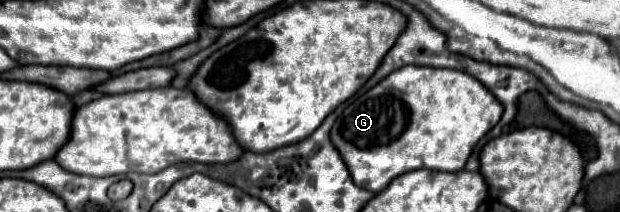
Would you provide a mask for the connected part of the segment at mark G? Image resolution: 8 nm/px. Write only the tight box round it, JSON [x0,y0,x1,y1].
[331,65,501,193]

